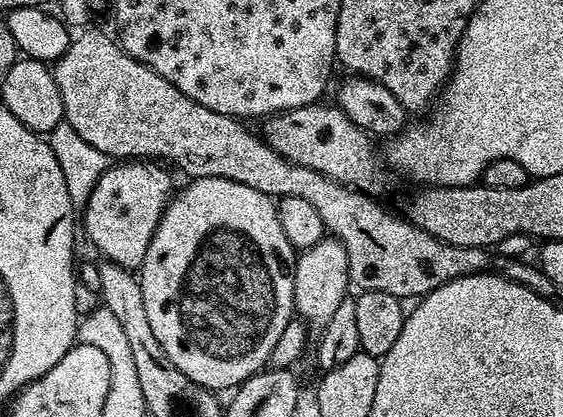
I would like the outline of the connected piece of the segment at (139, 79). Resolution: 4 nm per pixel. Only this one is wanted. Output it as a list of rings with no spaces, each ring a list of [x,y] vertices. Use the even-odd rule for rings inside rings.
[[[83,30],[81,33],[75,34],[70,40],[67,51],[57,59],[53,64],[52,70],[54,80],[60,89],[60,97],[64,101],[64,122],[72,127],[93,148],[109,156],[114,161],[166,161],[162,159],[175,159],[190,179],[199,179],[200,177],[224,177],[228,181],[240,181],[240,185],[248,185],[251,189],[260,189],[260,193],[269,195],[271,199],[277,201],[284,197],[301,197],[303,201],[308,201],[316,208],[316,213],[320,213],[320,221],[324,221],[327,232],[333,238],[340,241],[340,245],[344,245],[344,253],[348,253],[348,273],[350,274],[350,282],[359,292],[375,291],[376,293],[392,293],[392,297],[400,299],[402,297],[418,297],[427,295],[429,291],[435,291],[440,285],[444,285],[453,279],[459,279],[461,275],[481,275],[489,272],[491,252],[485,247],[457,247],[456,245],[448,245],[444,241],[440,241],[436,237],[432,237],[424,229],[420,229],[415,223],[411,223],[409,218],[401,217],[397,219],[390,211],[385,211],[378,204],[379,200],[365,192],[358,191],[355,187],[345,187],[343,183],[338,183],[334,179],[329,179],[324,173],[320,173],[316,169],[308,169],[308,165],[298,165],[296,161],[290,161],[288,157],[284,157],[280,153],[276,153],[276,149],[272,149],[261,134],[249,131],[245,122],[239,121],[235,116],[225,115],[224,113],[216,113],[212,109],[204,109],[204,105],[200,105],[196,101],[192,101],[192,97],[184,97],[184,93],[180,93],[180,89],[176,89],[176,85],[172,85],[168,81],[164,81],[164,77],[160,77],[160,73],[156,73],[152,69],[148,69],[148,65],[144,65],[140,61],[136,61],[131,57],[121,43],[113,34],[105,35],[102,31]]]

